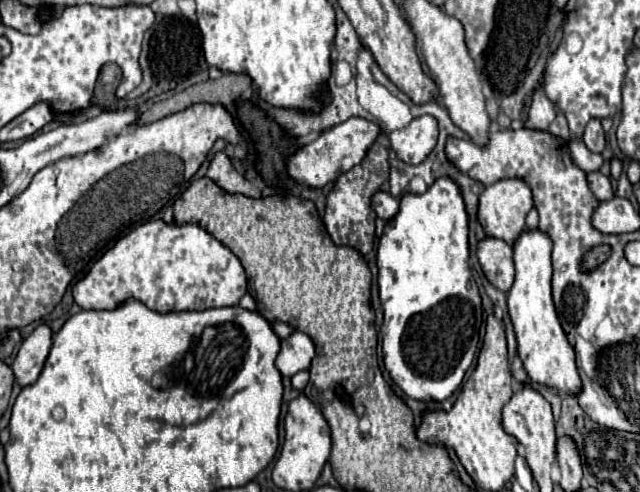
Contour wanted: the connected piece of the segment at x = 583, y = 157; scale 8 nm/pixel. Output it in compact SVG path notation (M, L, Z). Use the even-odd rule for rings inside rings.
M575 139L575 141L569 141L569 151L571 151L571 157L573 157L573 163L585 171L585 173L591 173L591 171L597 171L601 165L603 165L603 157L599 153L591 153L583 141Z

